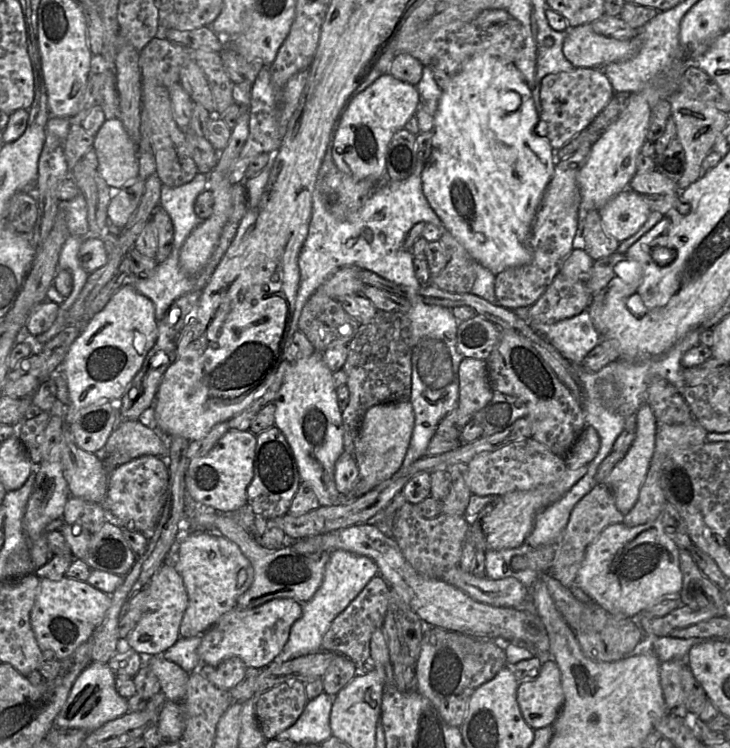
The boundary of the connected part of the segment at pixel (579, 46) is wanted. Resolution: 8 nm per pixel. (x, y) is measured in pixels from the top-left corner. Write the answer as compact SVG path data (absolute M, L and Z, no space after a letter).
M590 24L569 27L562 52L576 67L603 68L607 64L631 58L637 52L633 39L616 39L597 34Z

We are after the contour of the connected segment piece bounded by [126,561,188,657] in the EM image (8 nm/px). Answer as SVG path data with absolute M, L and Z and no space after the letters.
M171 561L164 562L144 588L148 589L145 610L126 639L130 647L143 657L162 655L180 637L180 625L188 606L188 594L181 574Z

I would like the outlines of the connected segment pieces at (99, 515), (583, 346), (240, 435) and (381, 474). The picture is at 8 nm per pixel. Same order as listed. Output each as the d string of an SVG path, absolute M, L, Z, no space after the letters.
M70 496L63 513L64 522L80 525L92 535L99 531L110 515L102 504Z
M519 308L512 311L526 320L535 332L573 363L580 364L585 356L602 341L588 310L571 318L547 324L529 320L527 309Z
M228 430L205 456L193 458L186 475L189 500L219 513L234 511L247 504L247 488L254 475L256 444L257 435L249 430Z
M410 400L377 404L366 411L354 439L353 457L359 478L370 484L371 489L392 477L401 468L413 429L414 411Z

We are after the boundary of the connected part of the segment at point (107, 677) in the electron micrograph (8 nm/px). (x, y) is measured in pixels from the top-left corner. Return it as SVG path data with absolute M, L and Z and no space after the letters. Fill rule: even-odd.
M91 662L75 681L64 706L55 718L55 726L92 732L125 715L128 712L128 699L119 695L115 681L116 675L108 663Z

